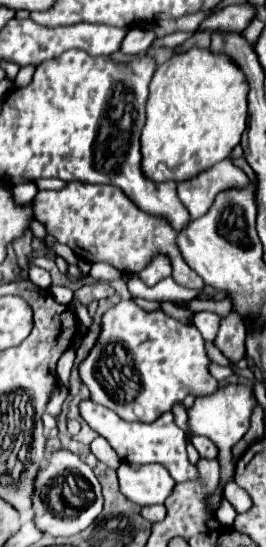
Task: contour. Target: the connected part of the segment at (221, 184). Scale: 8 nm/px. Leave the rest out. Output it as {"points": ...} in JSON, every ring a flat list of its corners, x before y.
{"points":[[221,160,207,172,201,172,201,176,179,184,177,190,179,199,189,210,191,218,196,219,209,212,217,194,245,186,249,186,247,174,241,168,237,168,231,160]]}

